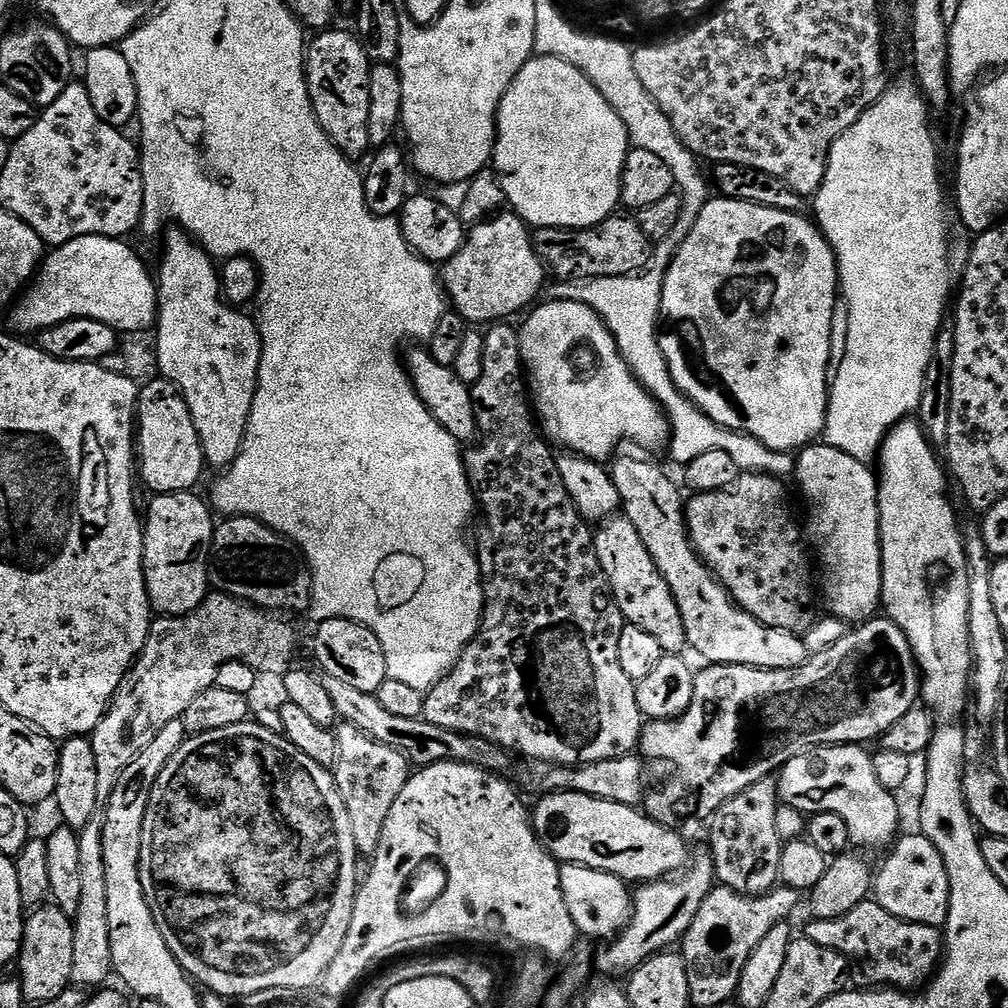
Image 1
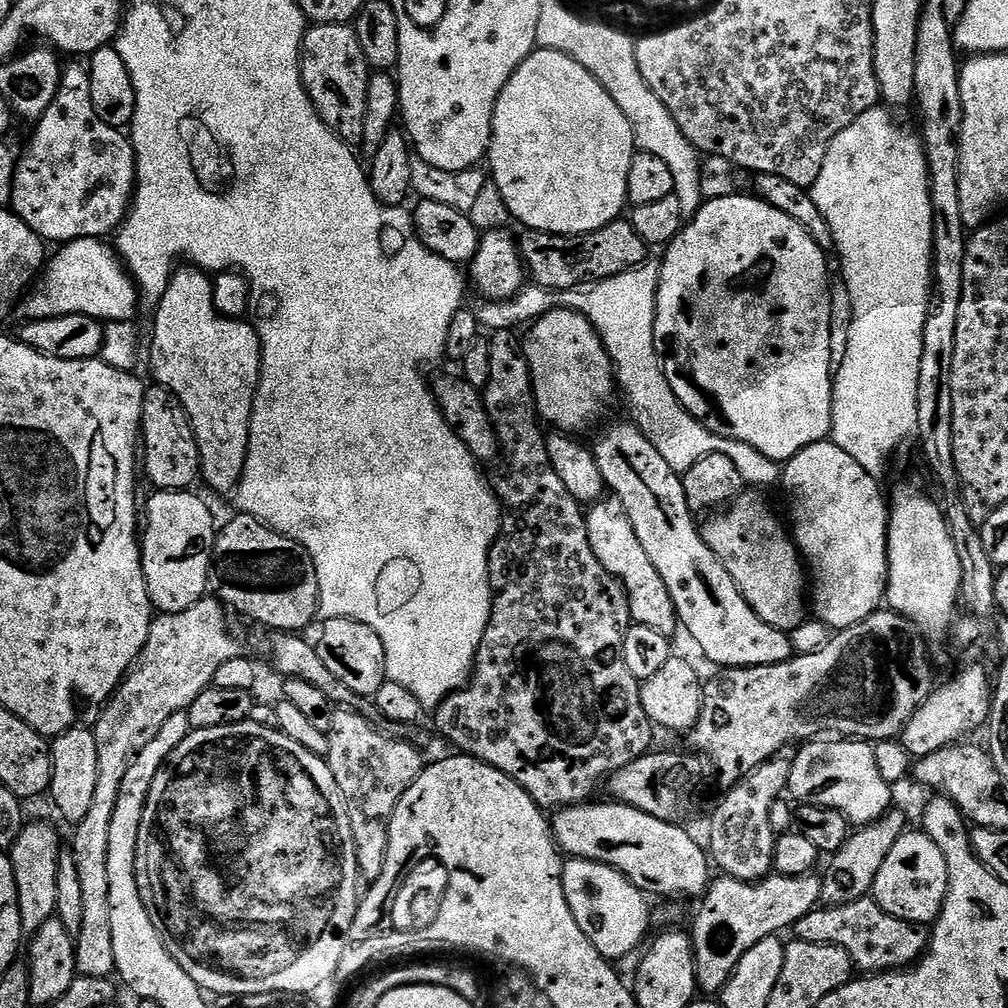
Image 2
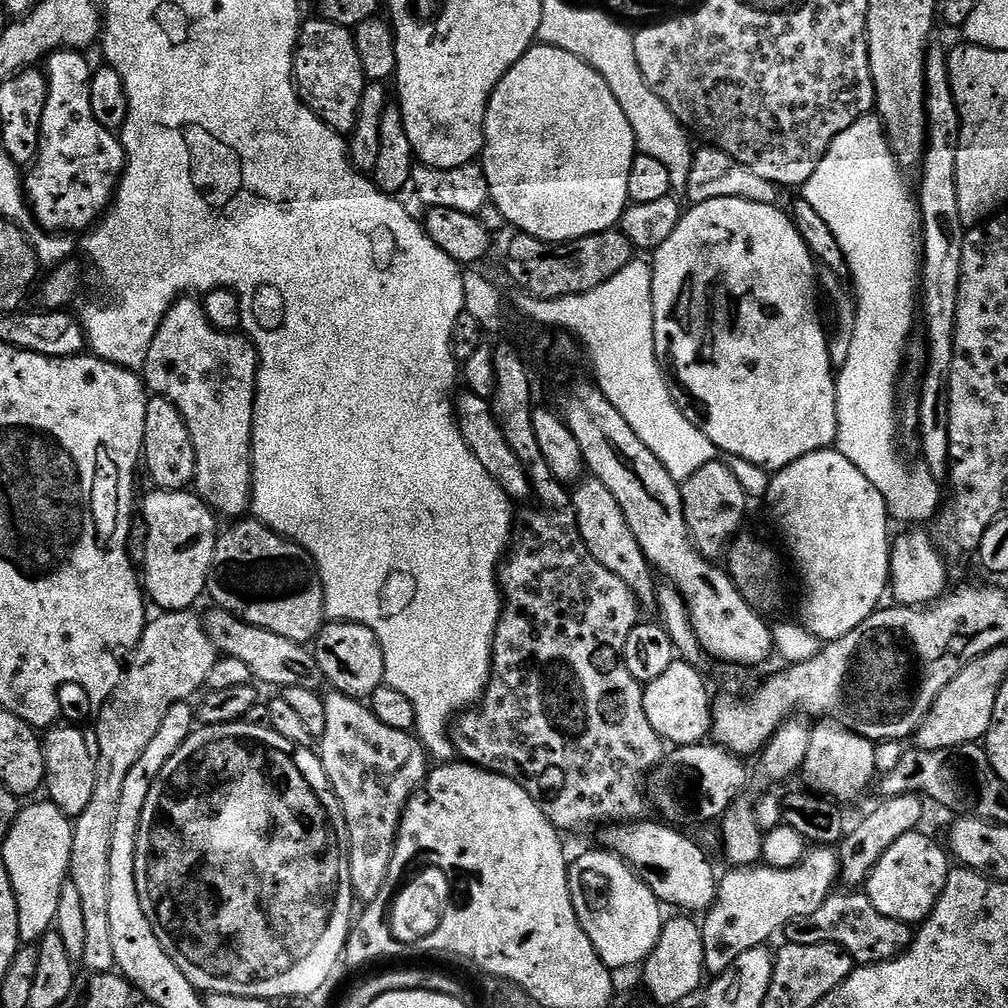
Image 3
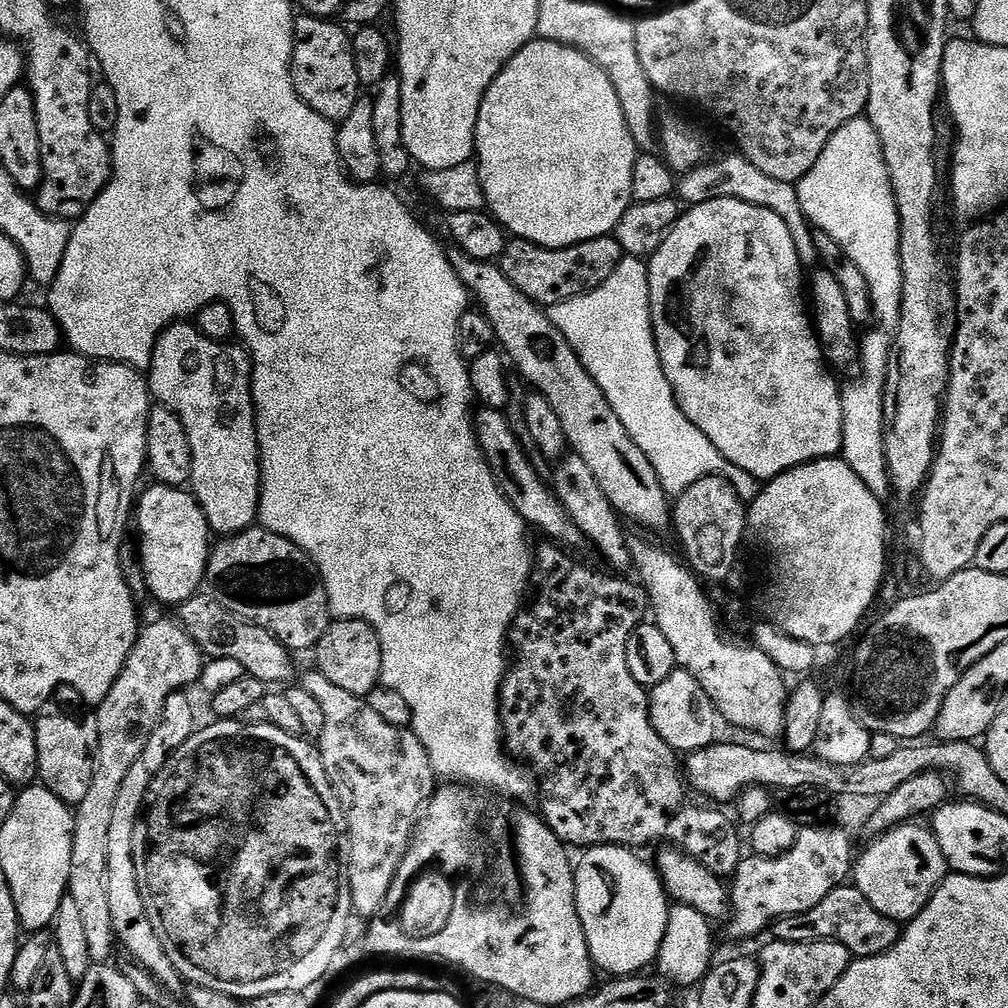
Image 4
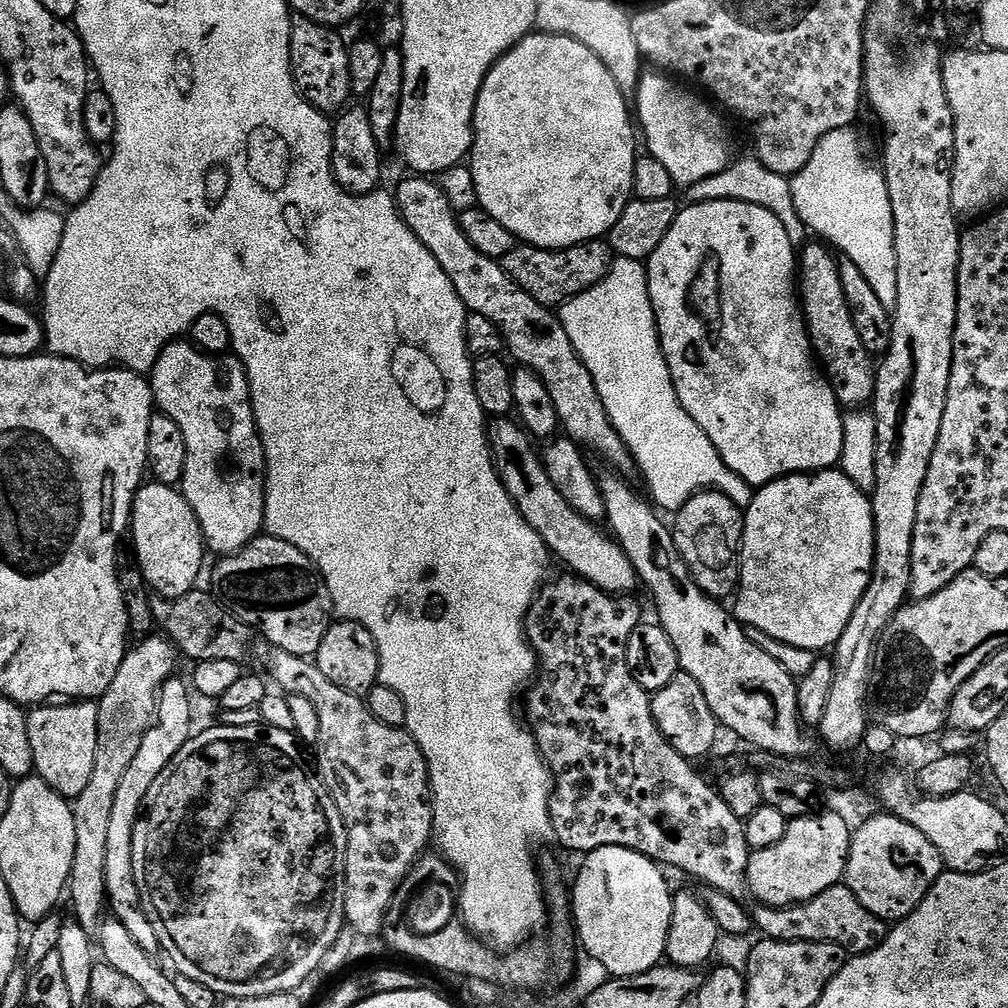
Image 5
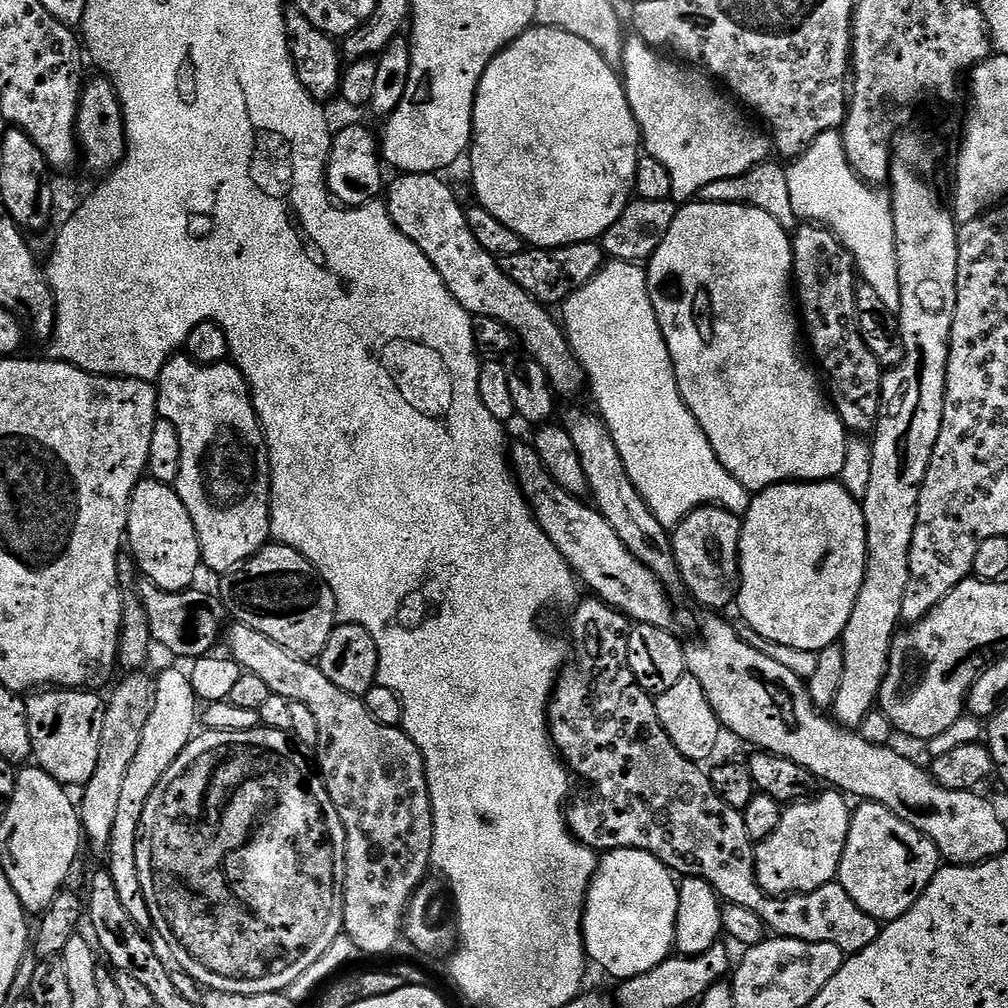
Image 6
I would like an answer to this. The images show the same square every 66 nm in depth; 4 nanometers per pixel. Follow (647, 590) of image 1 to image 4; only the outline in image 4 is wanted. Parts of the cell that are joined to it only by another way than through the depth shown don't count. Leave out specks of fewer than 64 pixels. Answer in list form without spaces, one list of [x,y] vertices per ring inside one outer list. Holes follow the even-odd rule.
[[[568,454],[555,465],[555,468],[556,473],[553,474],[552,480],[550,476],[550,487],[562,502],[562,506],[567,510],[570,519],[578,526],[585,541],[589,545],[592,543],[604,555],[609,569],[631,569],[632,554],[628,549],[629,537],[624,536],[623,530],[620,529],[621,517],[618,515],[616,507],[610,502],[610,498],[606,498],[606,494],[602,494],[602,486],[598,486],[590,466],[586,466],[586,462],[582,462],[580,456]]]

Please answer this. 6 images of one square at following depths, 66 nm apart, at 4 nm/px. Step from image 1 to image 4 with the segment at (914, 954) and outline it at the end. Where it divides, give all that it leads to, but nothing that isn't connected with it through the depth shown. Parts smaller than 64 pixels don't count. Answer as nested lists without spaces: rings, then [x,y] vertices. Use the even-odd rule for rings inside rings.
[[[855,886],[830,890],[830,894],[826,894],[818,906],[814,906],[814,910],[806,910],[806,914],[786,916],[770,928],[770,932],[773,932],[771,935],[782,942],[842,942],[842,946],[846,946],[854,958],[870,958],[889,952],[898,942],[901,931],[901,925],[897,921],[886,918],[886,914],[878,914],[878,910],[866,902],[866,894],[862,894],[862,890]]]

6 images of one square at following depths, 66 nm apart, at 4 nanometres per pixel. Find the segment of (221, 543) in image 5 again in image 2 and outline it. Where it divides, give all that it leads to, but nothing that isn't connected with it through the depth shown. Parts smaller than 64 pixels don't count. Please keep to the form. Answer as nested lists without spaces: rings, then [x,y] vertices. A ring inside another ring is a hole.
[[[182,266],[173,271],[170,282],[166,286],[166,294],[155,305],[156,317],[152,320],[152,345],[148,348],[148,368],[159,387],[170,390],[178,398],[178,402],[186,410],[188,421],[192,424],[194,438],[198,442],[200,451],[200,476],[216,492],[235,493],[237,485],[244,473],[246,466],[246,454],[248,453],[248,439],[250,438],[250,422],[252,421],[252,403],[256,397],[256,388],[260,385],[260,339],[256,329],[252,327],[247,319],[234,316],[224,316],[214,306],[214,294],[212,293],[212,280],[209,273],[195,267]]]

